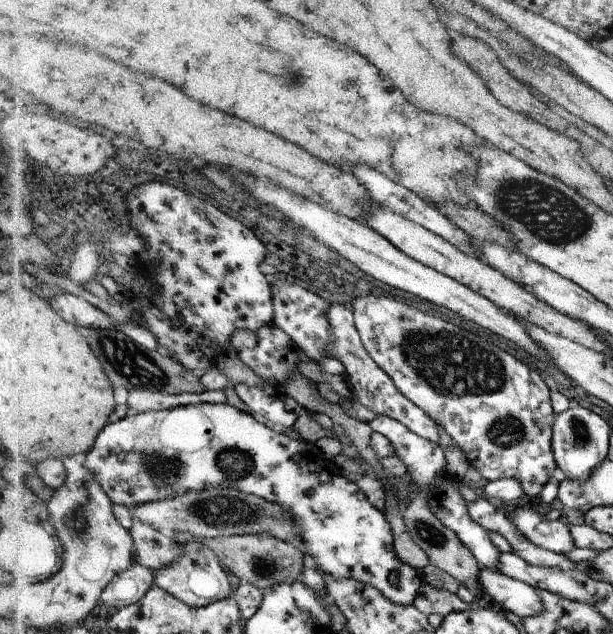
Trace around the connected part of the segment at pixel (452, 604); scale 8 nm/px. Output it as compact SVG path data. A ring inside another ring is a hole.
M427 584L418 591L416 603L412 605L424 615L439 614L445 618L450 612L479 608L486 602L477 600L471 604L464 603L456 594L443 591Z

